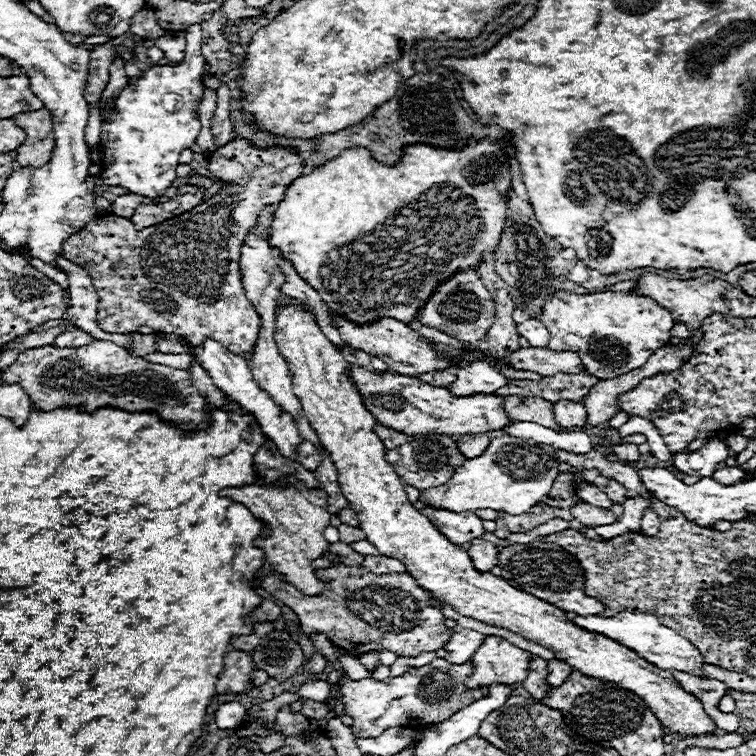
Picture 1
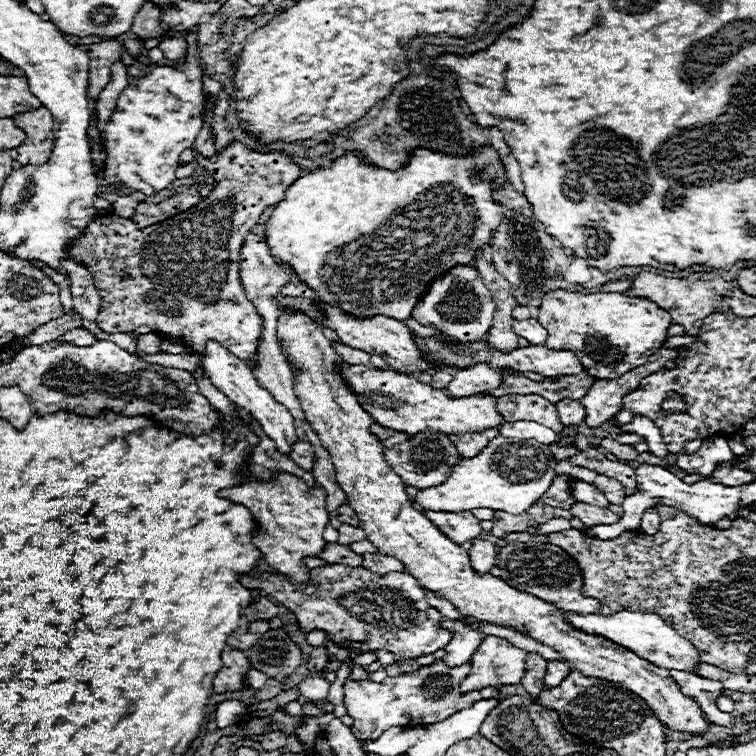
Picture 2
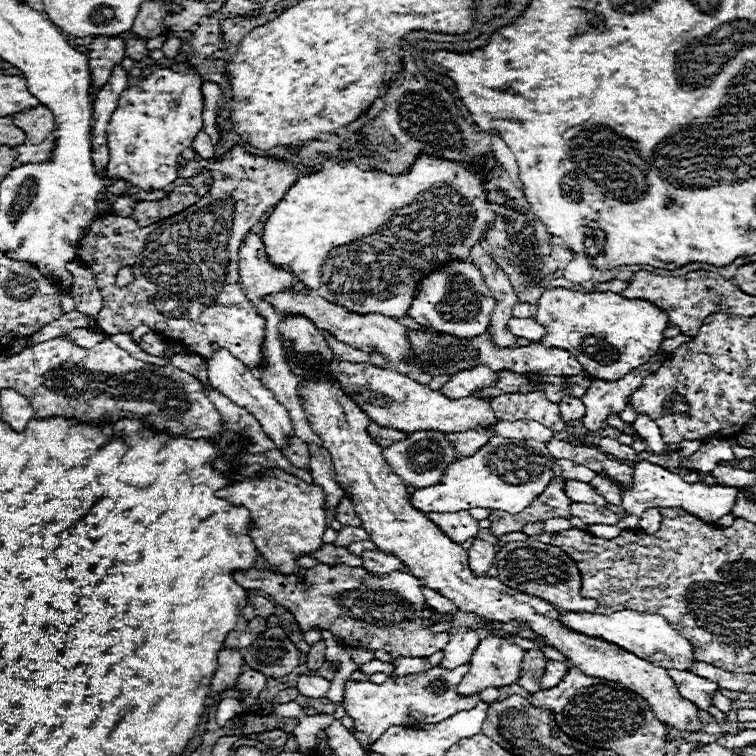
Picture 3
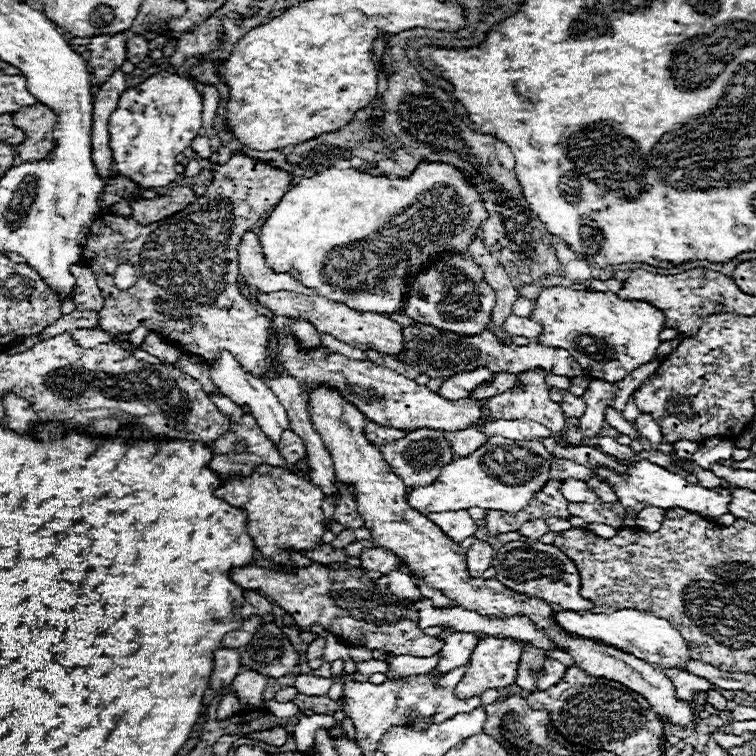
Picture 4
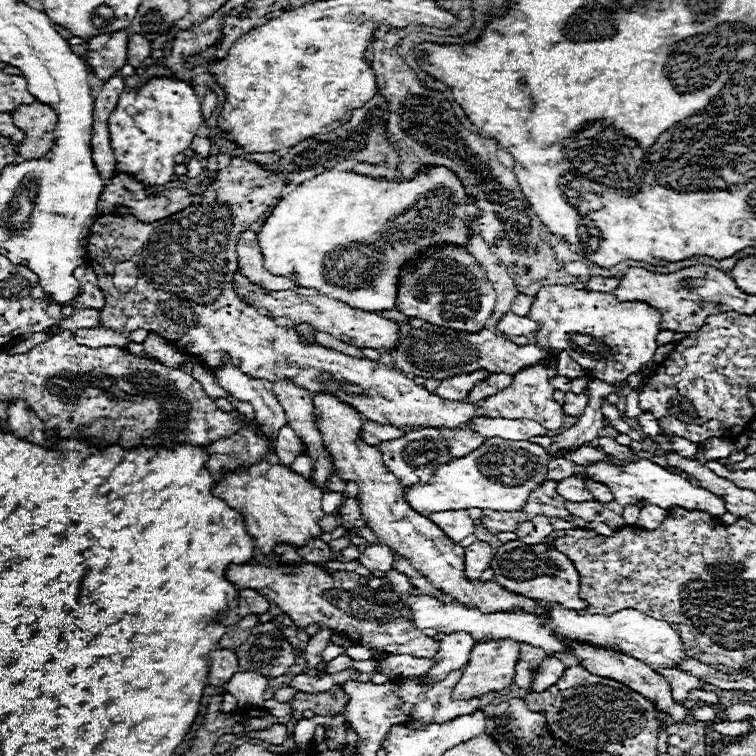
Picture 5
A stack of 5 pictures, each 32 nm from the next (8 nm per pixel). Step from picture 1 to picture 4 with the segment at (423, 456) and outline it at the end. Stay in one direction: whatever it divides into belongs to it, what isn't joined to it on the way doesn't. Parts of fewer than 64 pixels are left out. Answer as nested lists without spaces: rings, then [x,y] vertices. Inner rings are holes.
[[[414,430],[414,432],[408,432],[406,438],[396,440],[394,444],[384,444],[380,448],[382,448],[382,456],[384,456],[386,464],[390,464],[392,472],[406,486],[428,486],[428,484],[432,484],[438,478],[440,470],[454,460],[454,452],[452,452],[448,440],[444,438],[444,434],[440,430]]]

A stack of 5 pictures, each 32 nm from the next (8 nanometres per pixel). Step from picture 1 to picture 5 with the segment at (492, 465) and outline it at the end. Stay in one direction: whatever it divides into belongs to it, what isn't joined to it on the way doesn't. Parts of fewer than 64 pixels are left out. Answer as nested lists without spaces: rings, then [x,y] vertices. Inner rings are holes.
[[[492,438],[470,452],[464,458],[452,458],[448,464],[438,468],[434,480],[428,484],[414,484],[406,490],[408,504],[422,512],[422,516],[430,516],[432,512],[444,510],[498,510],[498,512],[516,512],[522,510],[528,502],[532,490],[536,490],[542,482],[546,482],[548,462],[552,456],[534,442],[528,440],[502,440]]]

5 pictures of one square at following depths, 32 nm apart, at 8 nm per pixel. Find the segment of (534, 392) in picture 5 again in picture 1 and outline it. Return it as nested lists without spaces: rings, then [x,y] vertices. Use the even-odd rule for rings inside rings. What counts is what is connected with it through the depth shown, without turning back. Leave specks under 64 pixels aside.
[[[506,396],[506,410],[510,416],[514,416],[514,420],[546,424],[546,428],[560,430],[560,426],[554,422],[552,404],[544,398],[524,398],[522,402],[520,396]]]

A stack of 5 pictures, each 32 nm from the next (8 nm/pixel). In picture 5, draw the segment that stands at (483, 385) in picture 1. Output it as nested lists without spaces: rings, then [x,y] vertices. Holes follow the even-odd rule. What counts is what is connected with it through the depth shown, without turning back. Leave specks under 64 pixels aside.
[[[478,370],[478,372],[470,372],[470,374],[460,374],[460,376],[452,376],[452,378],[446,378],[440,382],[438,386],[438,396],[446,396],[446,400],[464,400],[470,390],[486,380],[490,376],[490,372],[486,370]]]

